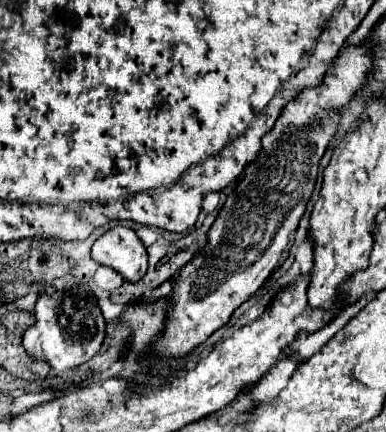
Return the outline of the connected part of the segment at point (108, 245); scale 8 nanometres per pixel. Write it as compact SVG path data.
M114 226L100 236L92 246L92 258L114 268L128 282L138 282L148 270L148 252L136 232L126 226Z

